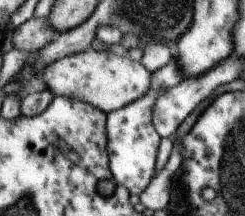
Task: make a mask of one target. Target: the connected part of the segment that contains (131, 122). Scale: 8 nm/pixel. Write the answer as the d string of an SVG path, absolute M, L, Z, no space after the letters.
M172 55L169 62L155 70L150 81L150 88L134 102L123 106L121 109L106 114L106 136L108 137L106 152L112 179L122 185L131 194L140 194L150 182L155 171L155 155L159 145L159 134L152 124L152 109L159 91L164 85L174 86L184 77L180 74L181 66Z

